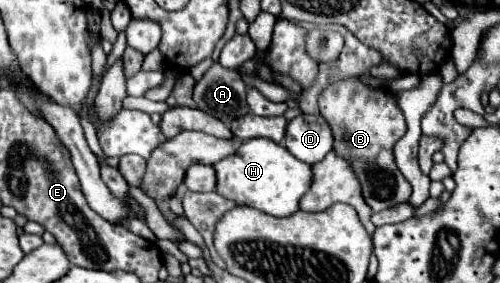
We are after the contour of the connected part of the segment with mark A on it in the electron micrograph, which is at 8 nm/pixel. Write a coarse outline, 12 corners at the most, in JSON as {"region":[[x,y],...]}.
{"region":[[213,63],[193,99],[223,123],[249,113],[237,69]]}

